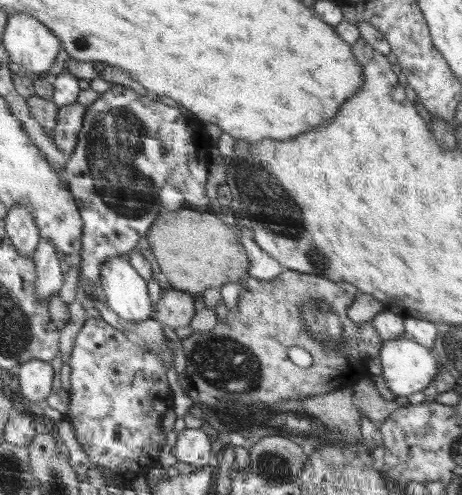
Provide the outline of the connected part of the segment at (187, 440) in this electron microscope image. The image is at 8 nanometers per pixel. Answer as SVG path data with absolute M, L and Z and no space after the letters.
M185 428L178 434L175 456L178 460L196 467L210 464L212 460L212 440L200 428Z

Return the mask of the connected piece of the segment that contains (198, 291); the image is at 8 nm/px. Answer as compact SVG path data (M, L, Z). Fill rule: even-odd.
M190 206L180 211L166 210L148 238L160 264L162 277L171 283L172 288L194 296L203 295L210 288L222 289L230 282L242 284L251 268L251 262L248 262L244 248L236 242L231 226L212 210L198 210Z

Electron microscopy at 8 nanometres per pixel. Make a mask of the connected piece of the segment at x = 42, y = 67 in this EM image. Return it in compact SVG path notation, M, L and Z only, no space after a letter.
M26 13L10 16L3 44L10 52L11 61L21 65L22 72L34 77L39 77L42 73L48 73L49 70L52 70L52 66L59 61L59 56L64 49L63 39L47 23Z

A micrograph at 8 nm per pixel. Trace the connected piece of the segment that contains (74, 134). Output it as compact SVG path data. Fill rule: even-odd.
M77 103L60 110L59 124L53 138L59 150L67 156L74 154L79 146L80 133L85 126L89 108L86 104Z

